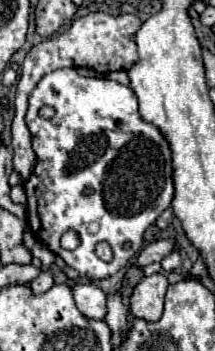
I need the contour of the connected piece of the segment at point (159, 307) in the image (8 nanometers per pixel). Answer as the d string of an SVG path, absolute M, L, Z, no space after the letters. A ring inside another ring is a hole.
M162 273L144 277L130 295L130 311L138 319L158 321L164 311L164 295L168 289L168 279Z

